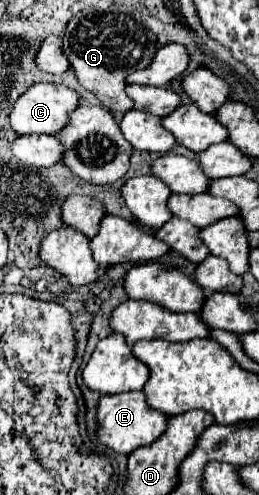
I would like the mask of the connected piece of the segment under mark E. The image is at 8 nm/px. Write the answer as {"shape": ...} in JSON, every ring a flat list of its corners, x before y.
{"shape":[[128,391,118,395,102,395,96,405,96,439,116,453,132,453,136,447,152,443,156,435,166,429,166,415,146,405,142,391]]}

